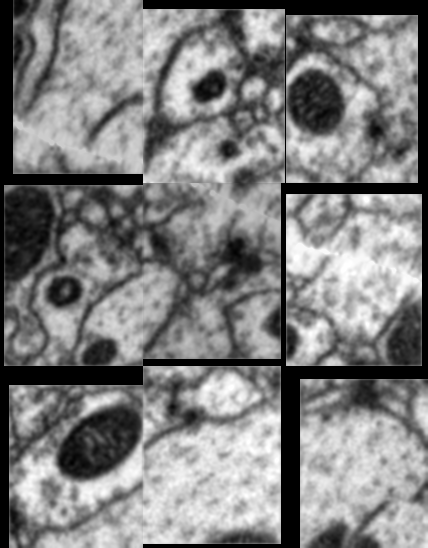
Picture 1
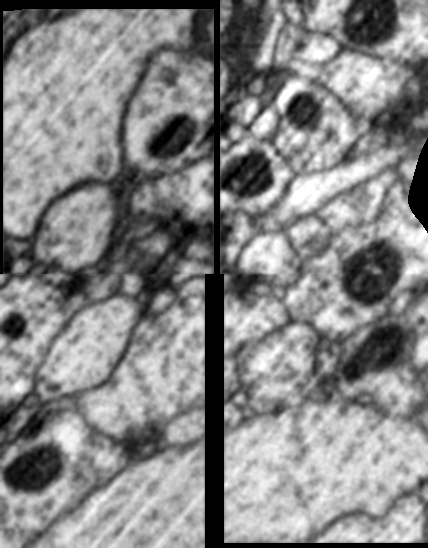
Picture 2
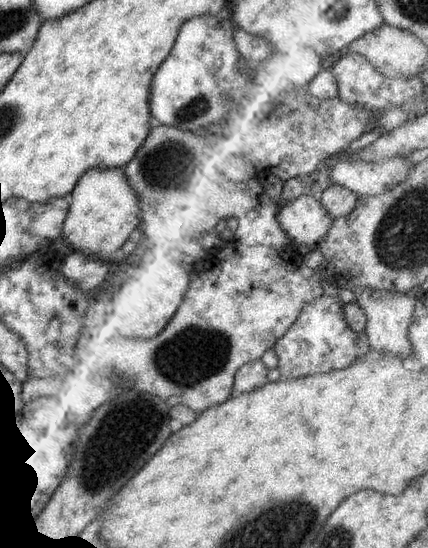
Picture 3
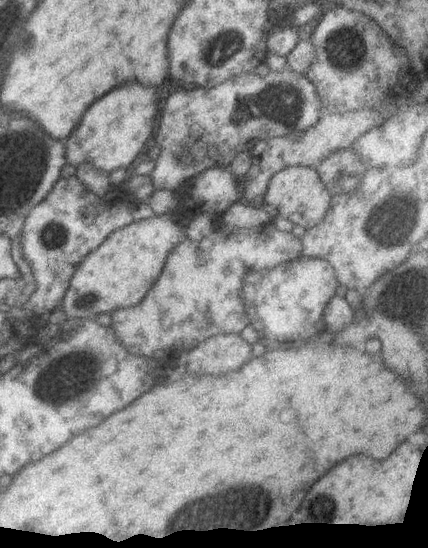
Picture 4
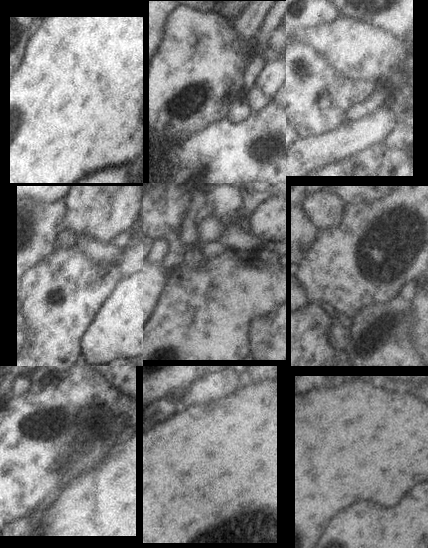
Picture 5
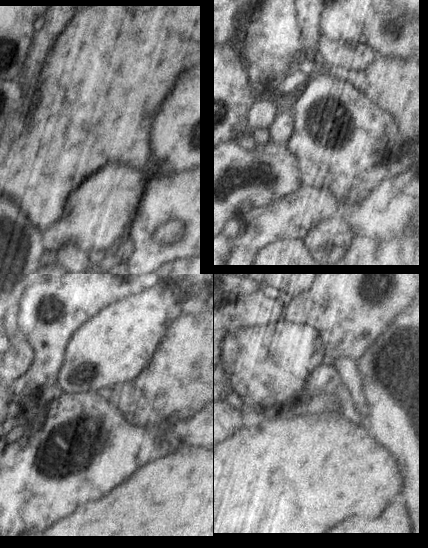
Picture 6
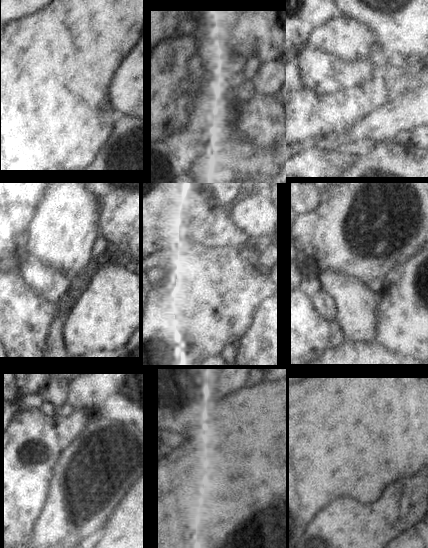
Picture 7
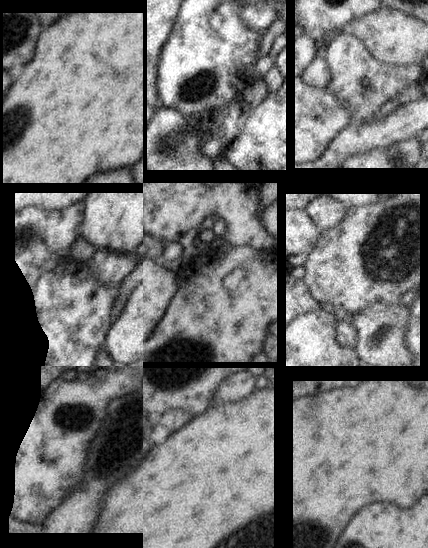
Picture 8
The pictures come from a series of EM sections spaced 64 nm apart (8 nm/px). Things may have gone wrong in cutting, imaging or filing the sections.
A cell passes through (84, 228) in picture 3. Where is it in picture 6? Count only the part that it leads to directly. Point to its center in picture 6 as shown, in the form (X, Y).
(98, 212)

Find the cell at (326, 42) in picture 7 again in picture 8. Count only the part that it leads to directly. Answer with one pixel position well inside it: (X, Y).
(398, 39)

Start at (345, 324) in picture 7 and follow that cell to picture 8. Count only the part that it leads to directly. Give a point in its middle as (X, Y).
(383, 329)

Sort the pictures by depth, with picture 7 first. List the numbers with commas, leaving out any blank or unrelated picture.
7, 3, 8, 5, 2, 4, 6, 1

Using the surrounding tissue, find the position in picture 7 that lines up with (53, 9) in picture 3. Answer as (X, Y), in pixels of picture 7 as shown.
(19, 7)

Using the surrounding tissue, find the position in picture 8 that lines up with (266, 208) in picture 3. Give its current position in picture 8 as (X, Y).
(247, 208)

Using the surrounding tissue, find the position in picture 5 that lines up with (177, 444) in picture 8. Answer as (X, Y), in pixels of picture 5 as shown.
(157, 439)

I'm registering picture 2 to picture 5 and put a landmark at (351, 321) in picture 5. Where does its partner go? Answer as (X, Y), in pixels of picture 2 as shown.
(335, 342)

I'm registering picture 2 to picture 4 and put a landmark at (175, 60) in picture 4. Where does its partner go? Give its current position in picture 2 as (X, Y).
(136, 148)

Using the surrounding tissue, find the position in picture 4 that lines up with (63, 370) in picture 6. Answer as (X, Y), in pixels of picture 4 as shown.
(68, 296)

